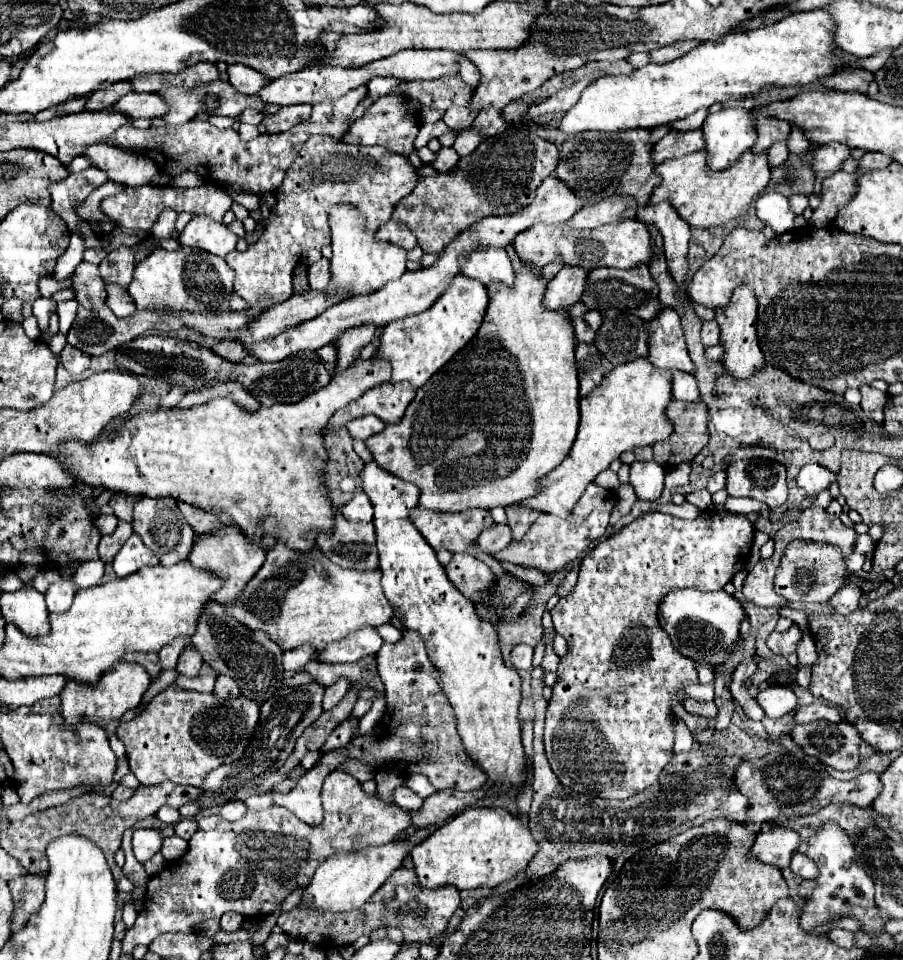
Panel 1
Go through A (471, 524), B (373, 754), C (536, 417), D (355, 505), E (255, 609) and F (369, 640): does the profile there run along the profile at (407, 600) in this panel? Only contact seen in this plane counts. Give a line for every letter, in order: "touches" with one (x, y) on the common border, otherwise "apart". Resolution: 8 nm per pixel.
A: touches (419, 530)
B: touches (439, 675)
C: touches (400, 478)
D: touches (371, 504)
E: touches (384, 593)
F: apart

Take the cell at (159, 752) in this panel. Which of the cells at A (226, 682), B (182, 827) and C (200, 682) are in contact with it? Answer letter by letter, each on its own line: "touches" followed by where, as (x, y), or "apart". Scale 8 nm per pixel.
A: touches (224, 698)
B: apart
C: touches (191, 690)

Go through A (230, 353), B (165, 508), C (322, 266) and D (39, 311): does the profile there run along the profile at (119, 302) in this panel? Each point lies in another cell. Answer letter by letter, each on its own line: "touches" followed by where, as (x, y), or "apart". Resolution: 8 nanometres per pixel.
A: apart
B: apart
C: apart
D: apart

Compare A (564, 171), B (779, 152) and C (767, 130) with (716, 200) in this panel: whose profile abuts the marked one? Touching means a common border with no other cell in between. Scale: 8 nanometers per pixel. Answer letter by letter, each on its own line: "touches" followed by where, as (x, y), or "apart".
A: touches (656, 185)
B: touches (767, 160)
C: touches (758, 152)

